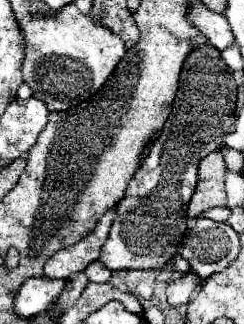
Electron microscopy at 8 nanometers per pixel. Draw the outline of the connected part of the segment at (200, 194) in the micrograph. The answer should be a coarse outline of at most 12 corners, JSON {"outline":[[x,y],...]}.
{"outline":[[221,151],[199,163],[199,181],[187,217],[225,207],[225,159]]}

